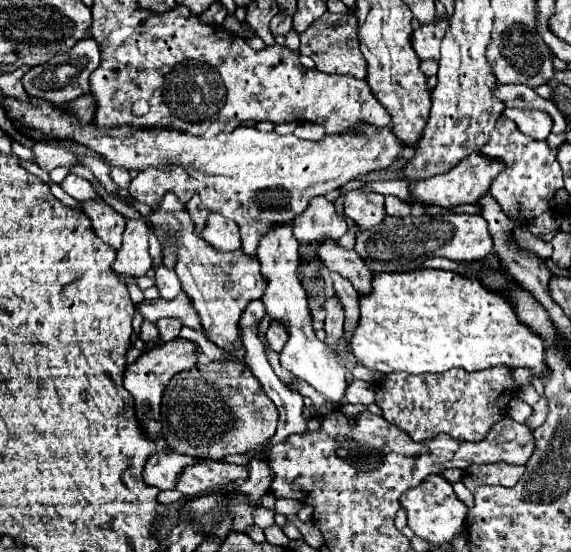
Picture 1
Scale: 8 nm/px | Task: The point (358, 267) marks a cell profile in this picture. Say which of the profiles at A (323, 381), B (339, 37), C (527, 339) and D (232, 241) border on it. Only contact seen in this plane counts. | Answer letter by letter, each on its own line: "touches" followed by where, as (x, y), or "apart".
A: touches (347, 280)
B: apart
C: touches (370, 286)
D: apart

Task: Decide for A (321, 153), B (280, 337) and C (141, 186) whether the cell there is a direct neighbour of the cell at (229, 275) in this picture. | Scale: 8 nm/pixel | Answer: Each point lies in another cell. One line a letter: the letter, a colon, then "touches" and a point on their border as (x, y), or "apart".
A: touches (247, 253)
B: apart
C: touches (174, 195)

